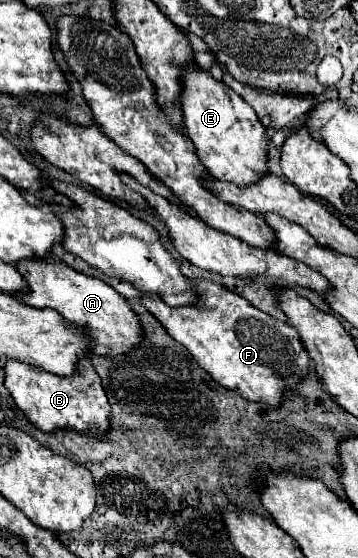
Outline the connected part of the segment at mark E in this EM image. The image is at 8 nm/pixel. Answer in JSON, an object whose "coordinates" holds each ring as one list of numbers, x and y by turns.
{"coordinates":[[191,67,183,73,181,107,187,135,195,143,201,163,213,177,235,181,235,185,253,185,253,181,259,181,265,173,269,173,269,137,265,137,265,127,257,121,253,109,231,87,215,81,209,71]]}

